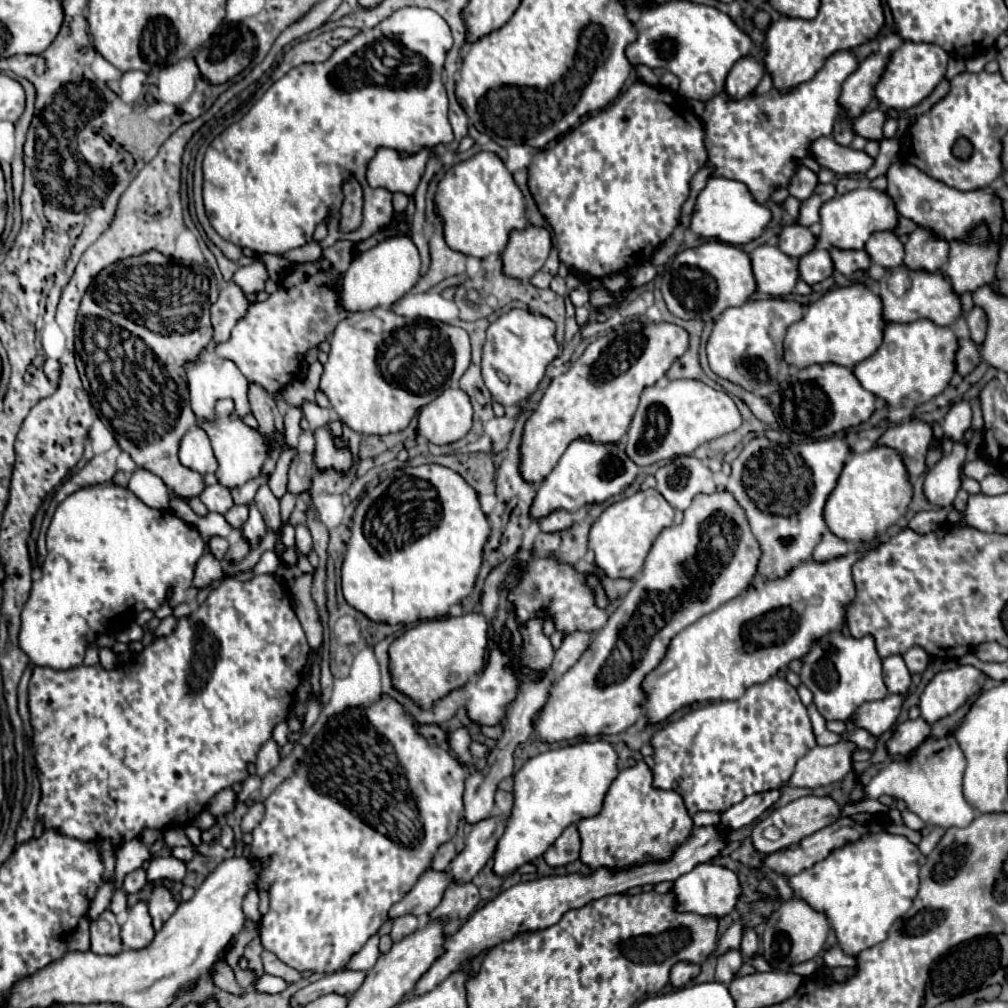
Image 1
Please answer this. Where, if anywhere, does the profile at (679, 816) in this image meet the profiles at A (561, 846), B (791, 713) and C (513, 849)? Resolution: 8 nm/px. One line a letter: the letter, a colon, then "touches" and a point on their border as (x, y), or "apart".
A: touches (580, 839)
B: touches (670, 790)
C: touches (603, 799)

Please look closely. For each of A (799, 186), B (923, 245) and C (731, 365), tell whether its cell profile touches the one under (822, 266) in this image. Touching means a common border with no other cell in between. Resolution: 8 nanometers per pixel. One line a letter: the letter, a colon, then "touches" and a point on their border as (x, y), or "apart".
A: apart
B: apart
C: apart

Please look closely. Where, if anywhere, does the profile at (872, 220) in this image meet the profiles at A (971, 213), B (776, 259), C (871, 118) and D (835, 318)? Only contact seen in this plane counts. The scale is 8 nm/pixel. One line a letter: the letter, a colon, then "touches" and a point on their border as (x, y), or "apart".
A: touches (894, 202)
B: apart
C: apart
D: apart

